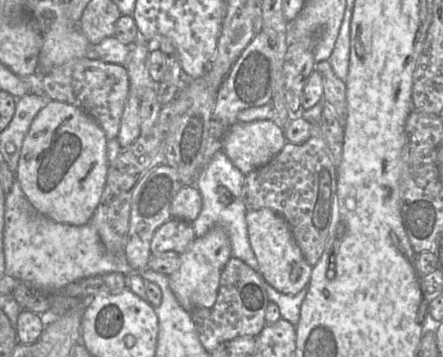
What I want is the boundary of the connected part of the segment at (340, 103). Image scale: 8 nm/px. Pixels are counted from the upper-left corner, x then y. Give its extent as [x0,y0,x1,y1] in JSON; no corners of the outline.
[314,61,348,127]

